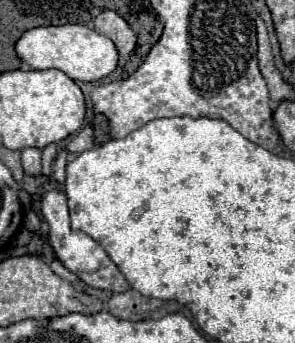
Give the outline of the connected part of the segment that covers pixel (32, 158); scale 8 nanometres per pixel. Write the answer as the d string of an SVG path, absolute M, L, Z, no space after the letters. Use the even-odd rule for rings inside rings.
M24 148L22 150L22 168L28 176L40 176L40 160L42 160L42 150L38 148Z

